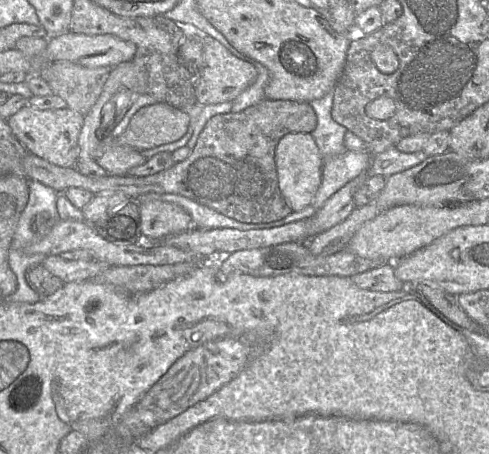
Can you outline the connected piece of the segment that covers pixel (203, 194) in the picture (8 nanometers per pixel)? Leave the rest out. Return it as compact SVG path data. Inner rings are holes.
M267 100L253 105L238 113L226 113L213 116L206 123L191 154L183 161L175 163L169 169L149 176L111 175L89 177L75 168L61 167L50 163L32 153L23 158L26 177L37 180L55 189L59 194L70 187L83 188L92 194L102 191L124 193L130 200L137 200L147 193L171 193L185 196L219 213L243 223L268 223L281 220L293 212L279 188L276 148L279 141L289 133L312 133L317 125L317 115L307 102L291 100Z

